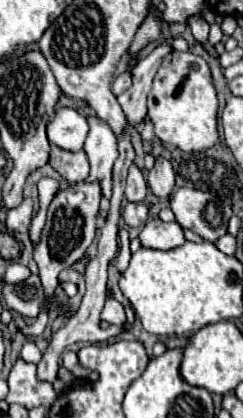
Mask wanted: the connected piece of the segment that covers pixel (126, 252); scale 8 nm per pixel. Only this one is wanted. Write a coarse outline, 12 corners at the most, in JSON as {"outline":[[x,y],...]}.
{"outline":[[119,229],[118,236],[121,248],[117,263],[118,271],[127,269],[131,258],[128,232]]}

